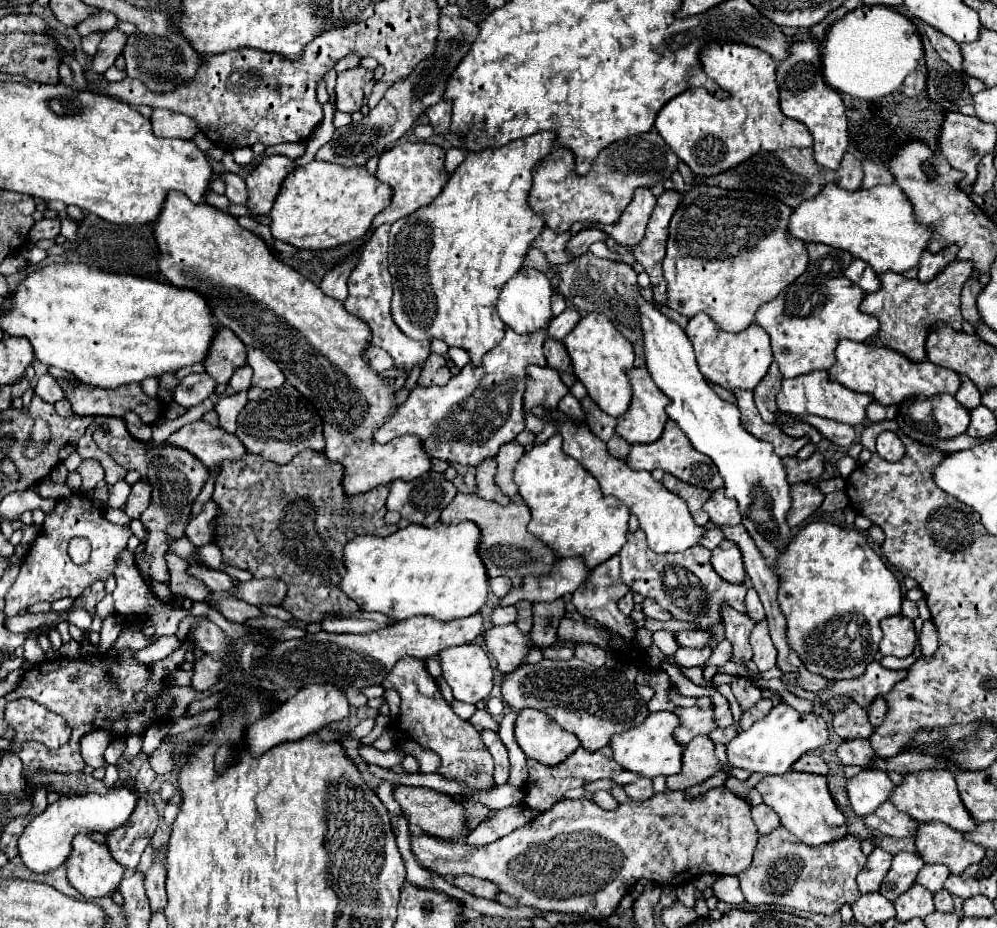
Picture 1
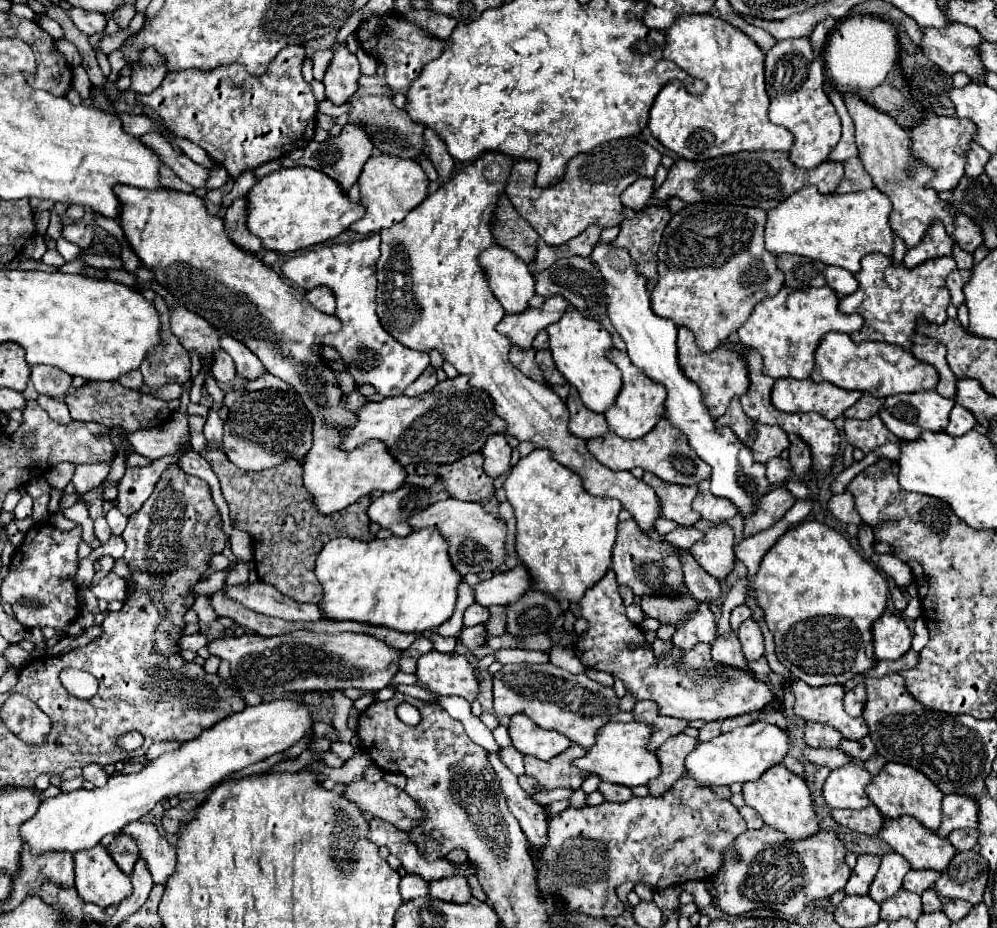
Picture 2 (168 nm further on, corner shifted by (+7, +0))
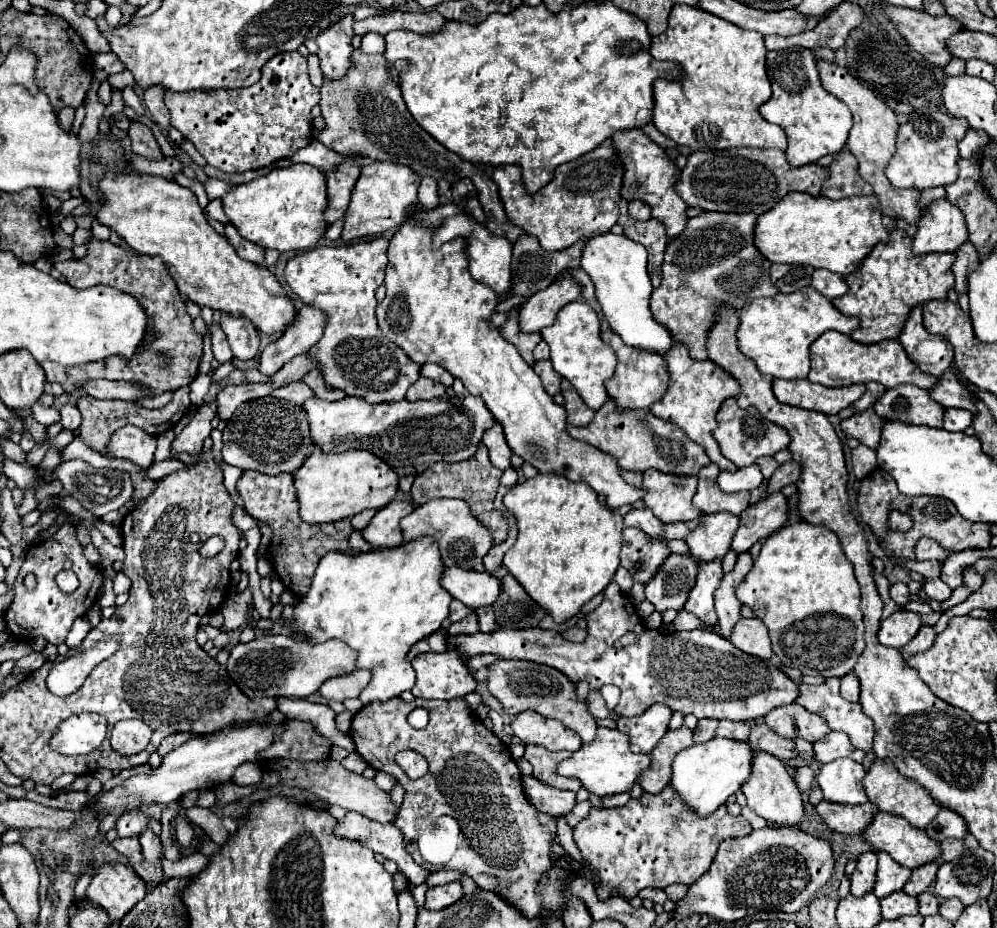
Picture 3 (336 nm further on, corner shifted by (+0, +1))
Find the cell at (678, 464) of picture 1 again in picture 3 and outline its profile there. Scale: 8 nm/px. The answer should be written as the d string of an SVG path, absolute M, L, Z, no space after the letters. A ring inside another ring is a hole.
M607 398L607 402L595 412L595 418L589 426L583 428L567 426L567 432L571 438L587 442L607 452L625 470L645 472L649 468L657 468L661 472L673 472L673 474L697 474L703 466L711 462L705 450L699 444L691 442L687 434L677 426L673 426L671 422L653 416L649 410L619 408L613 402L613 398Z

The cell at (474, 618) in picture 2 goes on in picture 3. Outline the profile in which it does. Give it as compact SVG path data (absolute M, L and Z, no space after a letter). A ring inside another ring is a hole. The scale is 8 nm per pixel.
M451 602L451 608L449 608L449 622L457 622L457 620L461 620L463 616L467 616L471 610L467 608L467 606L463 606L461 602Z

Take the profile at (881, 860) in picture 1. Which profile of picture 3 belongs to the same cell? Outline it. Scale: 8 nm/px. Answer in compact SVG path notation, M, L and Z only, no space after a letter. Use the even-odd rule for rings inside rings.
M865 852L857 858L857 868L851 874L851 894L861 896L873 890L875 884L875 870L877 870L877 854Z

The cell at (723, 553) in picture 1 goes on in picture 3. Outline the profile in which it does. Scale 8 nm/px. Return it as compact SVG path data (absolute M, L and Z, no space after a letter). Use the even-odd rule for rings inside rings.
M703 514L695 530L685 536L685 544L693 558L701 562L711 562L725 556L731 548L731 538L737 532L739 518L733 514Z

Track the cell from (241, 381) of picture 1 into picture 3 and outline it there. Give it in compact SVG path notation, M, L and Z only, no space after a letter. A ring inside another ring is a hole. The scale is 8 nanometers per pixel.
M213 322L213 324L209 326L209 332L211 332L211 346L213 346L215 358L217 358L221 364L231 362L231 360L233 360L233 354L231 354L231 348L229 348L229 344L227 344L227 338L225 338L221 326L219 326L217 322Z

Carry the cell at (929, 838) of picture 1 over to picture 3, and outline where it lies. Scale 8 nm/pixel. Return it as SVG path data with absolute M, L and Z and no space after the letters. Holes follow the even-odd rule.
M877 810L873 814L873 820L871 824L865 828L863 832L863 838L873 846L875 852L887 852L897 864L905 866L905 868L917 868L917 866L923 866L931 860L937 860L941 856L941 850L939 850L939 842L931 840L925 830L919 830L919 828L913 828L905 818L901 816L893 816L893 814L887 814L887 812L881 812Z

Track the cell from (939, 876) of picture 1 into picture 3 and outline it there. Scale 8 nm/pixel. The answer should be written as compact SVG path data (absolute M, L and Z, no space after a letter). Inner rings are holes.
M927 862L925 866L919 866L911 872L911 878L905 882L903 892L909 896L917 896L925 890L929 890L929 886L935 882L935 874L937 874L939 864L937 862Z

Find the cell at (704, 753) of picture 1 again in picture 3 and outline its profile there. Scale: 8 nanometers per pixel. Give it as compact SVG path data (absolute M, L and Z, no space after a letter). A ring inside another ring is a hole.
M681 726L677 730L667 730L665 738L651 752L649 770L643 770L637 784L649 794L659 794L671 778L673 758L689 746L693 746L693 732L687 726Z

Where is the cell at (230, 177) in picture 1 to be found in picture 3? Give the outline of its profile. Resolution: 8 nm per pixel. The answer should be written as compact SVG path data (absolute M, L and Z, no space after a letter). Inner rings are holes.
M131 120L131 128L127 130L129 138L131 138L131 150L139 156L145 156L145 158L155 158L155 160L161 160L163 154L161 154L161 148L153 136L153 132L137 122L137 120Z

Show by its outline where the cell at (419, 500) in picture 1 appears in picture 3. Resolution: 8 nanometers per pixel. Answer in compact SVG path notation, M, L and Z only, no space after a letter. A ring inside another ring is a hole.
M391 502L385 508L377 510L367 528L361 530L361 536L371 544L371 550L385 550L405 544L399 520L407 516L415 506L411 502Z

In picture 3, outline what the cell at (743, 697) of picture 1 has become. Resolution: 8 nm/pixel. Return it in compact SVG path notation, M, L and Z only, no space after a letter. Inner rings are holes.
M743 552L737 556L735 568L723 576L721 586L717 588L715 594L715 610L719 614L719 634L729 638L733 626L739 622L741 618L741 602L735 596L735 588L737 584L745 578L745 574L751 570L753 558L751 552Z

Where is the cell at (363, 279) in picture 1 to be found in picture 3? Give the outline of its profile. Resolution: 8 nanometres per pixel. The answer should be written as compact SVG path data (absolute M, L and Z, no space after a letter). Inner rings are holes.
M387 238L363 240L357 244L343 244L343 246L319 246L293 256L285 266L285 280L287 286L293 290L293 294L303 304L319 308L327 316L327 326L323 330L321 340L309 350L309 356L315 360L323 380L331 388L343 390L345 396L363 398L369 404L403 400L407 388L419 378L419 364L411 362L401 348L397 348L391 340L383 336L375 318L375 306L377 306L375 290L383 284L385 278L387 246L389 246Z

